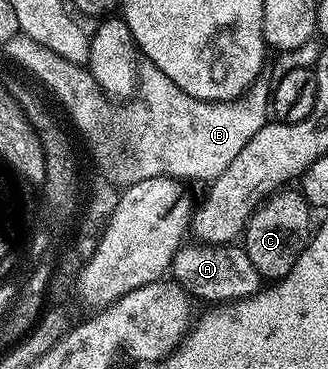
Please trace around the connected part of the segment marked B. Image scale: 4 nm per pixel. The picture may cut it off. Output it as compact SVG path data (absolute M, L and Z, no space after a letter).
M140 58L136 84L139 91L143 90L143 96L128 103L127 118L113 107L108 100L110 98L102 88L91 93L92 102L88 114L94 116L95 129L83 136L86 141L87 155L92 163L102 168L107 179L115 186L120 186L122 183L137 184L139 181L153 179L155 176L175 178L179 181L186 181L185 179L212 181L235 159L236 154L247 145L251 137L269 121L274 81L272 64L267 63L252 85L240 97L226 102L207 102L205 99L193 98L183 93L153 61Z

